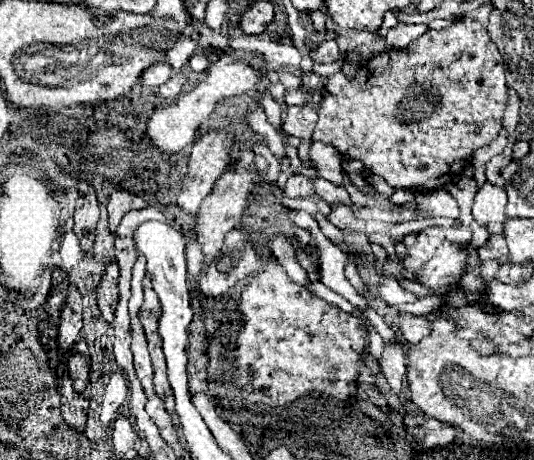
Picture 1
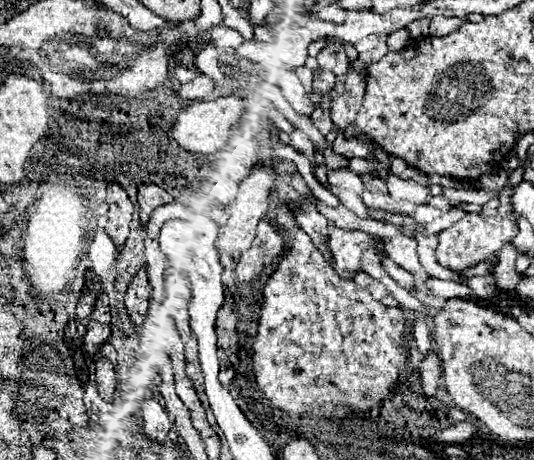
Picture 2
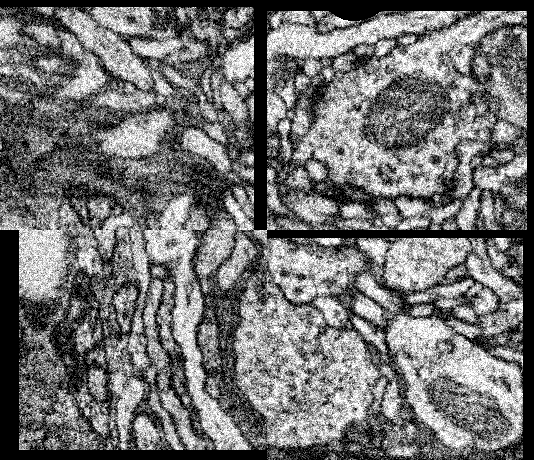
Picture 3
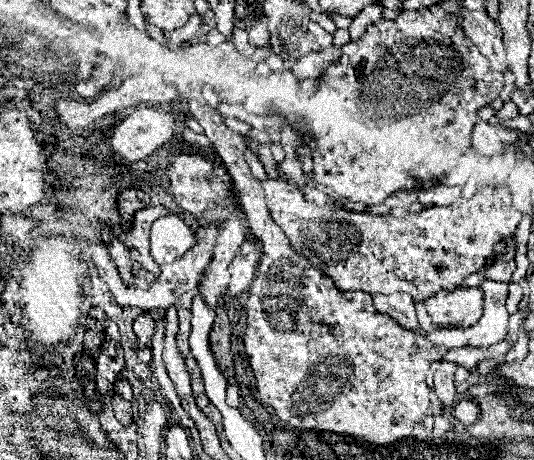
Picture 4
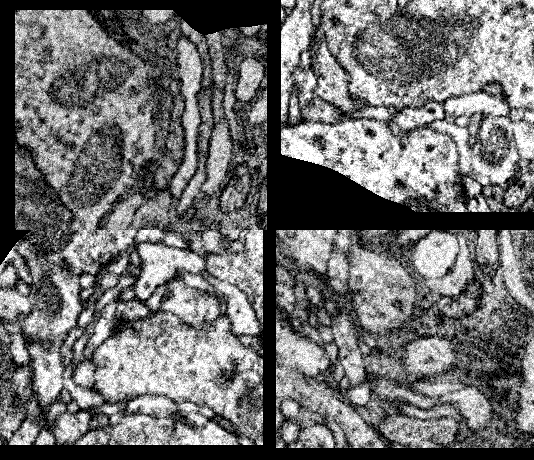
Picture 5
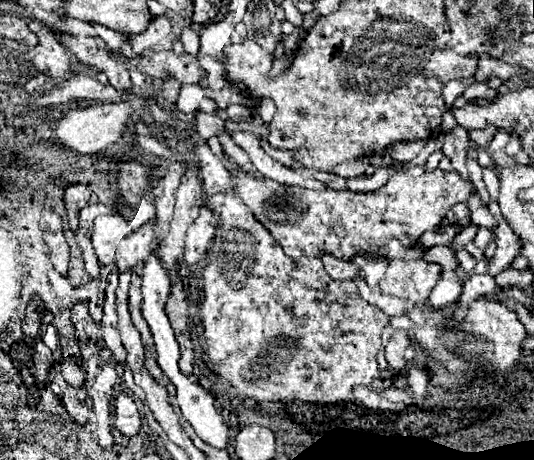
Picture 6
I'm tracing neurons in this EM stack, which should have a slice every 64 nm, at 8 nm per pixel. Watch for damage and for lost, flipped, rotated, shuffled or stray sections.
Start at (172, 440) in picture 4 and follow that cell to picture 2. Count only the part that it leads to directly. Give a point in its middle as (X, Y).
(157, 426)

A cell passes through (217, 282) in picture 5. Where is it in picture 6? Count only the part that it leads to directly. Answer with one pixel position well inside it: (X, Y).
(339, 271)

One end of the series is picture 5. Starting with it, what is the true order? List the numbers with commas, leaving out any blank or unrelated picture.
5, 4, 6, 3, 2, 1

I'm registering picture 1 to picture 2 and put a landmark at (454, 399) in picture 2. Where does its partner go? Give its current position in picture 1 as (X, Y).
(423, 409)

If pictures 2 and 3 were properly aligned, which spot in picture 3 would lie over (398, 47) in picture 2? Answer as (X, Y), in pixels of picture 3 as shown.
(346, 69)

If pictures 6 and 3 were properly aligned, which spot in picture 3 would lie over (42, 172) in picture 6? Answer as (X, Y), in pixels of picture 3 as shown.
(62, 180)

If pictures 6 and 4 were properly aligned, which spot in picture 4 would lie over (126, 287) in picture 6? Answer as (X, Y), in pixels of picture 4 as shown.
(175, 317)

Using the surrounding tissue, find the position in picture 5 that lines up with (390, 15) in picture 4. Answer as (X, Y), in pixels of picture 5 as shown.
(394, 114)

